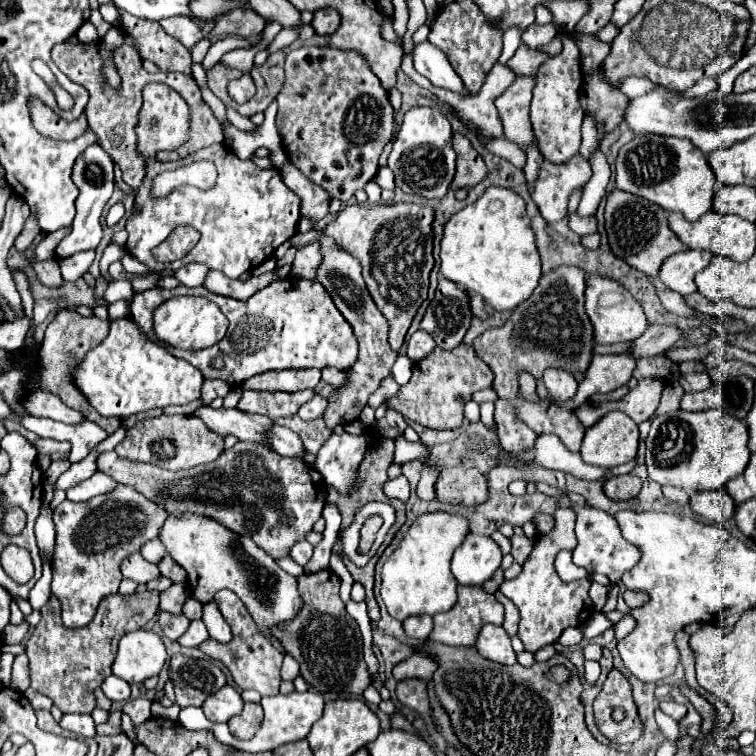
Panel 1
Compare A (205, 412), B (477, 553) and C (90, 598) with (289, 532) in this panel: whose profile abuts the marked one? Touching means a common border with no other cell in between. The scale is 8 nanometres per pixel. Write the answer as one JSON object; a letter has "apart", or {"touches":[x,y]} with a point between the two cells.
{"A":{"touches":[253,441]},"B":"apart","C":{"touches":[145,496]}}

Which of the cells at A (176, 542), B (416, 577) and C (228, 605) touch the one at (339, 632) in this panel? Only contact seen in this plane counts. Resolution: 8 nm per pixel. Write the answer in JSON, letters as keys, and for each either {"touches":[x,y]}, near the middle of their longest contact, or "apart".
{"A":{"touches":[297,613]},"B":"apart","C":{"touches":[277,643]}}

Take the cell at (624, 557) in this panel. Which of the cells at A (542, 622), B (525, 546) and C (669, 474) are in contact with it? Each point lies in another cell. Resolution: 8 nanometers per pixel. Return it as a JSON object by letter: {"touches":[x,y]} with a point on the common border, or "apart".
{"A":{"touches":[574,532]},"B":"apart","C":"apart"}

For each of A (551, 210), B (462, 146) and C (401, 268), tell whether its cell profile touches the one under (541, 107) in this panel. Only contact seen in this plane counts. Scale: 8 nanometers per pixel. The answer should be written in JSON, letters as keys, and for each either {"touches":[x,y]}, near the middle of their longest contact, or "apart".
{"A":{"touches":[560,162]},"B":"apart","C":"apart"}

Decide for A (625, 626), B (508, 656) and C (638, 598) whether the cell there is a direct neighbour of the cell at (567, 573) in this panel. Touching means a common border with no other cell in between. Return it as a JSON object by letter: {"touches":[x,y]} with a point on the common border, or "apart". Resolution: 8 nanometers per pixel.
{"A":"apart","B":"apart","C":"apart"}

